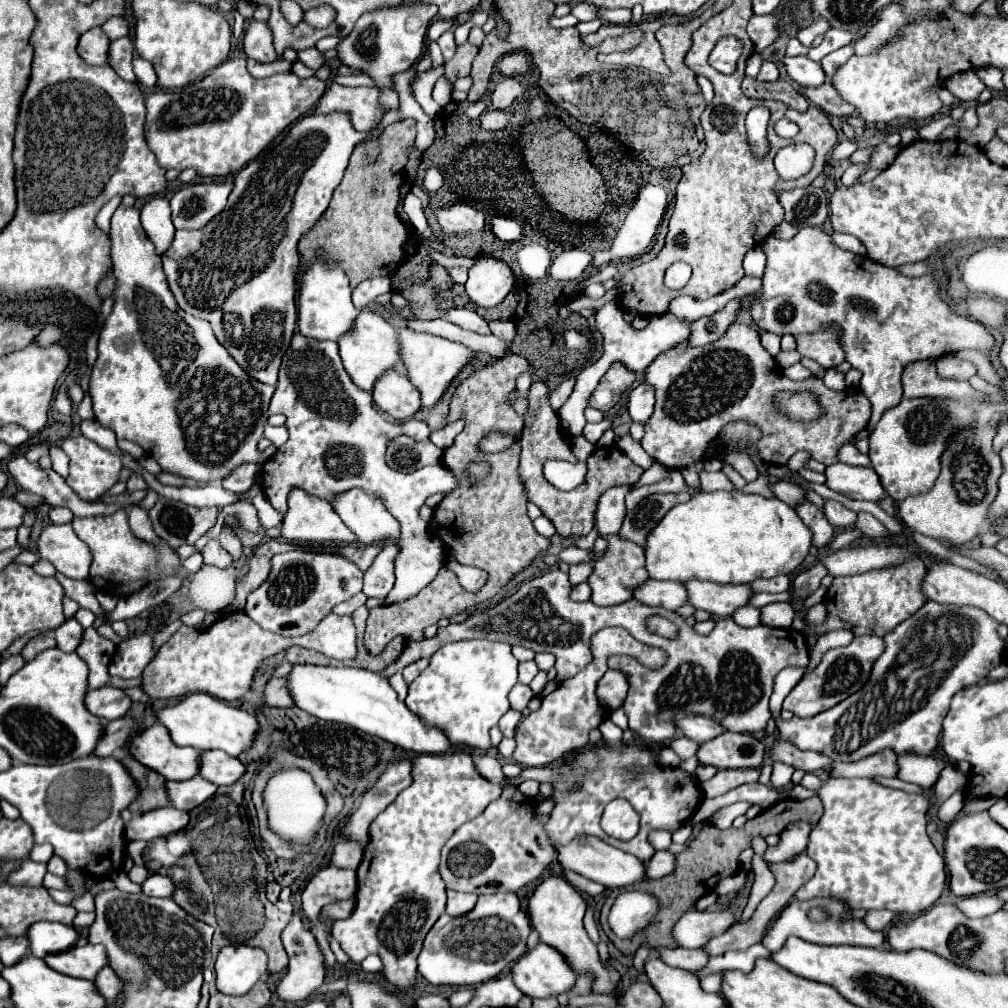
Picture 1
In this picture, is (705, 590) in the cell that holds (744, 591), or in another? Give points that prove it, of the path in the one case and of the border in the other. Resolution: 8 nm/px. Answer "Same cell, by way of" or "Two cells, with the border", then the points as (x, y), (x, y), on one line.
Same cell, by way of (725, 597)

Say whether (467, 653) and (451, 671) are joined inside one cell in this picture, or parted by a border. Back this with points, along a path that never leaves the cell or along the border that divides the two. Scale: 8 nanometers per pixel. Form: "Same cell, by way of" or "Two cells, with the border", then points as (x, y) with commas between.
Same cell, by way of (462, 664)

